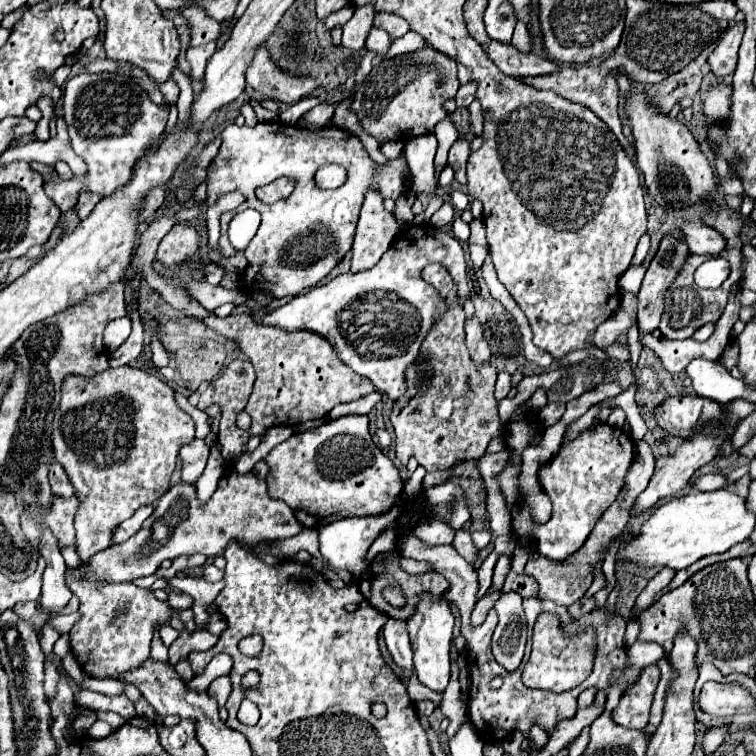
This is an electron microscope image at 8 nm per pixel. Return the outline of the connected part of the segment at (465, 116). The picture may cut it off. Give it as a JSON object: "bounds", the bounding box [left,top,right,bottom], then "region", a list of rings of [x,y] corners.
{"bounds":[448,108,474,140],"region":[[[456,108],[454,112],[448,112],[448,118],[454,122],[454,126],[458,130],[458,138],[464,138],[464,140],[474,138],[474,134],[470,130],[470,110],[468,108]]]}

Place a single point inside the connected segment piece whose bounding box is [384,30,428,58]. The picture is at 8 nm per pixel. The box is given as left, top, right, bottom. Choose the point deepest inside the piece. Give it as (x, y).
(411, 41)

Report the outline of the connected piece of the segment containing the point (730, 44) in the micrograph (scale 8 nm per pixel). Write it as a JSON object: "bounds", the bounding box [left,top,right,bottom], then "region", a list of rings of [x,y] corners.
{"bounds":[708,22,744,78],"region":[[[736,22],[732,24],[726,32],[724,38],[720,40],[720,44],[716,46],[716,50],[708,56],[708,64],[710,64],[710,72],[716,78],[726,78],[732,74],[732,68],[736,64],[738,58],[738,48],[744,36],[744,24]]]}

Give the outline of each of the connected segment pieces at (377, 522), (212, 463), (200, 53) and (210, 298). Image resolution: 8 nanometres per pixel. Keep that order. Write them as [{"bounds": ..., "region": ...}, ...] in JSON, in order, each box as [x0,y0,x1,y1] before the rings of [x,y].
[{"bounds":[320,502,402,582],"region":[[[398,502],[388,514],[378,516],[378,518],[342,518],[342,520],[330,522],[324,528],[320,528],[320,554],[328,562],[328,564],[324,564],[324,572],[346,570],[358,582],[362,572],[370,566],[364,562],[364,556],[366,556],[370,544],[378,538],[378,534],[382,530],[388,528],[388,522],[392,522],[394,518],[400,516],[400,510],[402,510],[402,502]]]},{"bounds":[196,446,224,504],"region":[[[212,446],[208,466],[206,466],[204,474],[196,482],[196,496],[198,496],[198,500],[202,504],[206,504],[212,498],[212,494],[216,492],[216,486],[218,486],[218,480],[220,480],[222,472],[224,472],[224,460],[220,456],[220,448]]]},{"bounds":[186,40,218,80],"region":[[[218,40],[216,42],[208,42],[208,44],[200,46],[200,48],[188,48],[186,60],[188,60],[190,70],[192,70],[192,80],[200,80],[204,76],[206,60],[216,50],[216,44],[218,44]]]},{"bounds":[188,280,246,312],"region":[[[188,280],[188,288],[196,296],[196,300],[210,312],[214,312],[220,304],[226,304],[226,302],[244,304],[246,300],[246,296],[242,296],[240,290],[226,290],[222,286],[210,286],[208,282],[198,284],[194,280]]]}]

